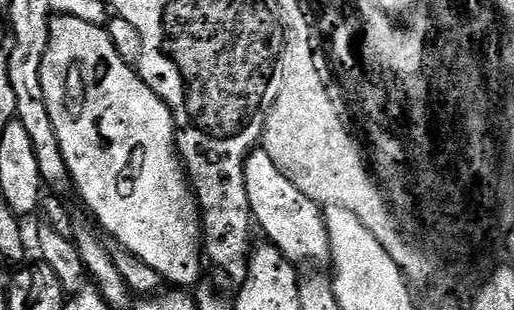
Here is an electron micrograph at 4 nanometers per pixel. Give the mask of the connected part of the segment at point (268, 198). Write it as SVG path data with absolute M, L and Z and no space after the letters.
M262 148L252 150L245 160L245 188L249 192L251 216L256 227L263 229L263 234L270 245L283 253L288 260L296 264L302 262L331 261L329 236L324 222L324 211L318 202L309 200L301 188L289 184L277 164Z

